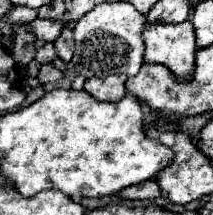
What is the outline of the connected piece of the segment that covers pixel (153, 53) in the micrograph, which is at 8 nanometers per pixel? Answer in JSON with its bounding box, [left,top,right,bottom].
[143,20,197,80]

